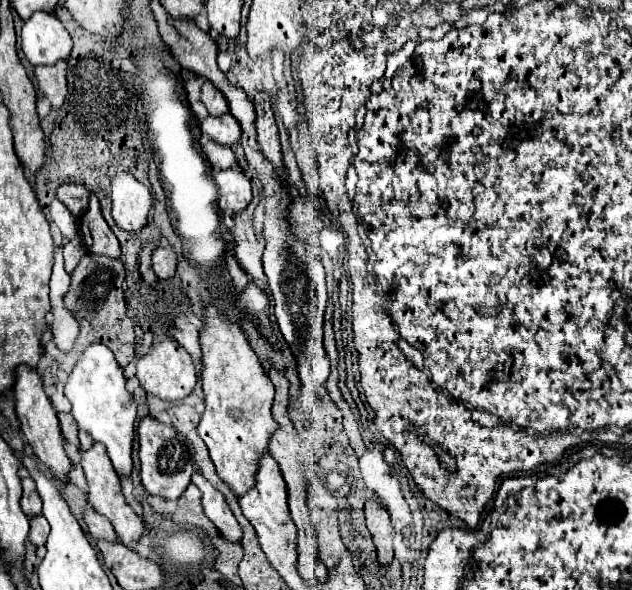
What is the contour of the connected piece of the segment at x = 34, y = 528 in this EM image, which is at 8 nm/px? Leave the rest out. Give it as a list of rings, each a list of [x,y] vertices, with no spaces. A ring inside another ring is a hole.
[[[34,516],[30,520],[30,542],[40,546],[40,544],[46,544],[46,536],[50,534],[50,524],[44,520],[44,516]]]

